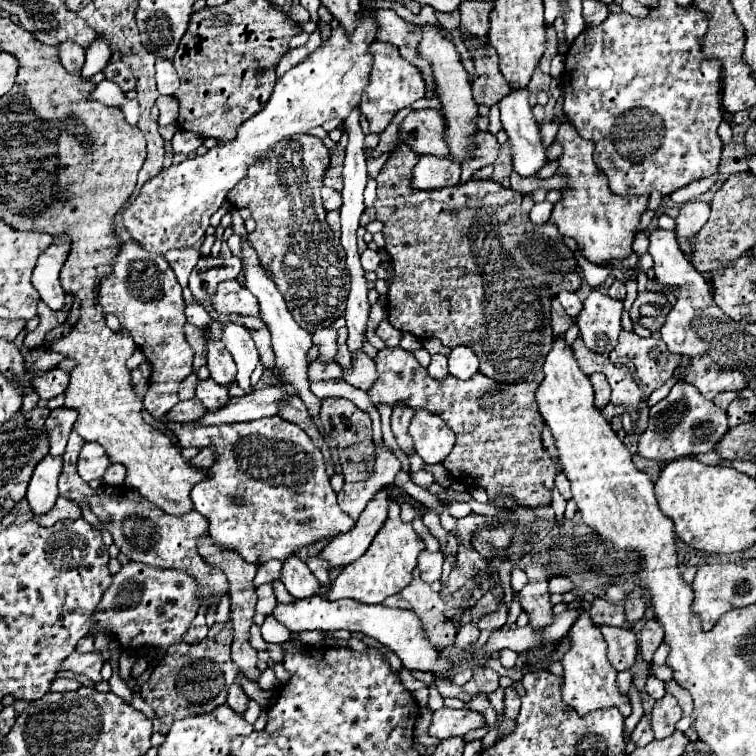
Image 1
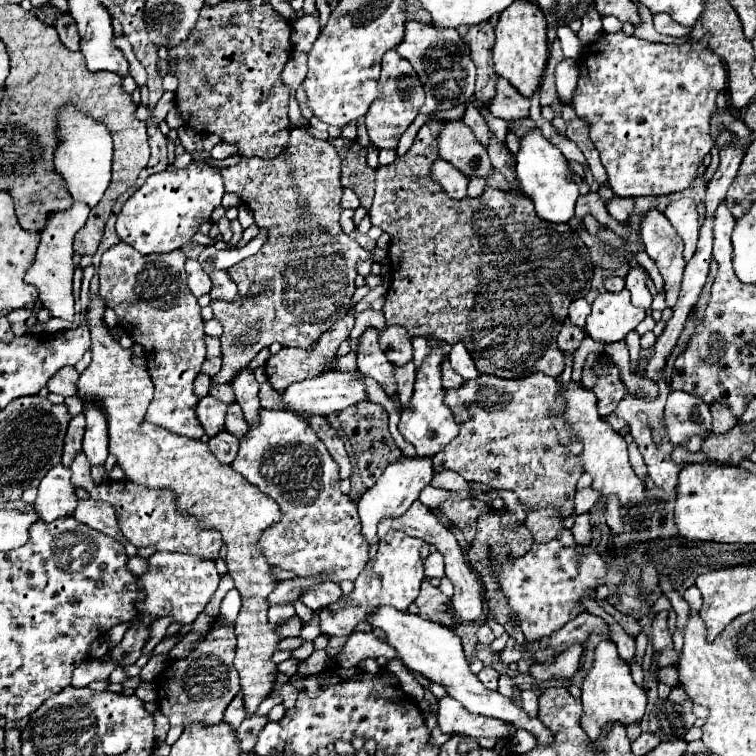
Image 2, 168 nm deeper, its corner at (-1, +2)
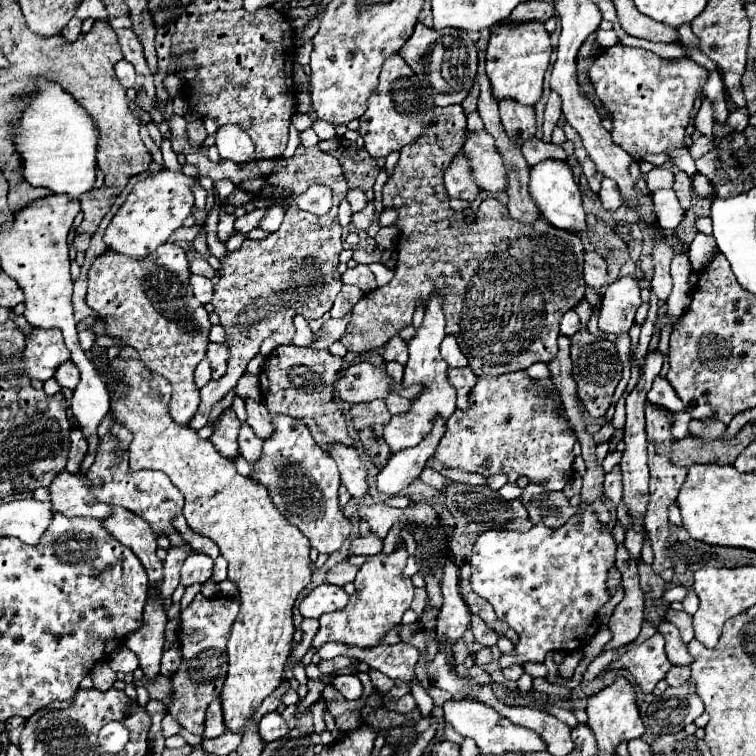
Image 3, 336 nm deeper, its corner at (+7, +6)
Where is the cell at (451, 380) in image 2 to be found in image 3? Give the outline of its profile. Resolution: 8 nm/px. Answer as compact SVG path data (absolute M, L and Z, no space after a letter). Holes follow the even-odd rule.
M469 366L449 368L447 374L449 374L449 382L457 390L457 408L467 410L469 408L469 394L471 394L471 388L477 384L477 376L473 374L473 370Z

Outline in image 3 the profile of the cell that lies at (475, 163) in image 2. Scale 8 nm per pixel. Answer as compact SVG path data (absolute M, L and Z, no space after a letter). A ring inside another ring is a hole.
M485 130L469 132L463 152L473 166L473 178L477 178L477 184L485 192L507 192L509 182L503 158L499 156L495 140Z

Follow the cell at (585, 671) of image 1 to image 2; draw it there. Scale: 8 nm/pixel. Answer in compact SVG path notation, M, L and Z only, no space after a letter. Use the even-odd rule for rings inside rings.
M603 640L595 648L593 664L583 678L581 684L581 702L583 702L583 716L581 716L581 728L589 734L589 738L597 738L601 726L609 722L623 722L631 724L643 718L647 696L645 690L639 688L631 678L631 666L619 658L617 646L611 640Z

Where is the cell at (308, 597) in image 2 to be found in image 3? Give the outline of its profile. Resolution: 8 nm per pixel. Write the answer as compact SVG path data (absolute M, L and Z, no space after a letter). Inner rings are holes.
M321 584L311 594L307 594L299 606L299 612L305 618L321 618L327 612L343 610L349 602L349 594L341 586Z

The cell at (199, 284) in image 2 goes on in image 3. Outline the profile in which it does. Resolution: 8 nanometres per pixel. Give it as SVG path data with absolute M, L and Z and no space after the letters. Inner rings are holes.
M191 276L191 286L195 292L195 298L201 304L209 304L213 300L213 284L205 276Z

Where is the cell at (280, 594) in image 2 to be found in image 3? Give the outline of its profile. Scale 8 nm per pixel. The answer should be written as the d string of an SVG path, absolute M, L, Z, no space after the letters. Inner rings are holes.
M341 562L341 564L333 566L327 572L327 582L329 584L335 584L335 586L345 586L347 582L353 582L355 580L357 572L359 572L359 566L353 566L349 562Z

